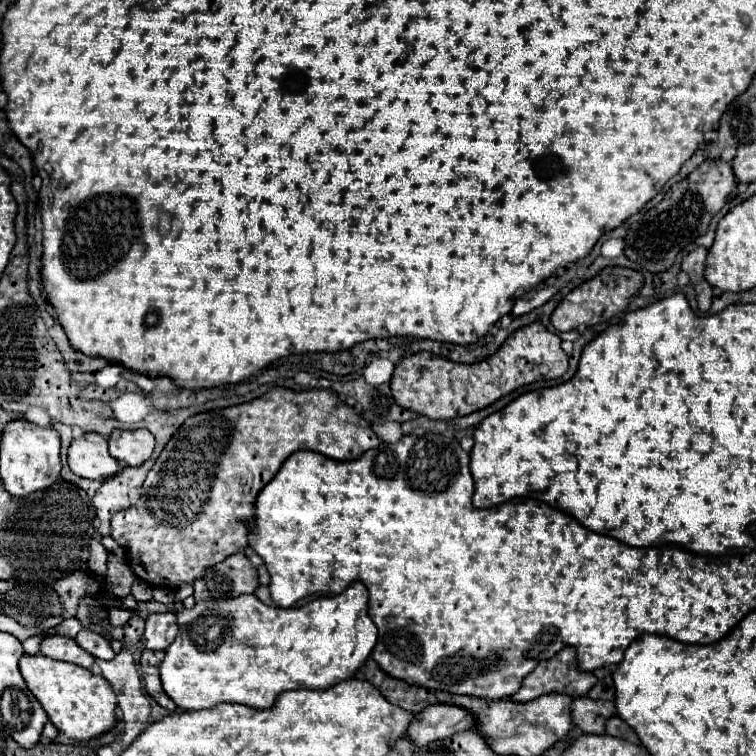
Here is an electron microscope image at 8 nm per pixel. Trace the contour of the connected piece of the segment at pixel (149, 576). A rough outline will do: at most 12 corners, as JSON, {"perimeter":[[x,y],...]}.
{"perimeter":[[273,388],[171,436],[111,536],[177,588],[247,546],[297,450],[355,460],[373,426]]}

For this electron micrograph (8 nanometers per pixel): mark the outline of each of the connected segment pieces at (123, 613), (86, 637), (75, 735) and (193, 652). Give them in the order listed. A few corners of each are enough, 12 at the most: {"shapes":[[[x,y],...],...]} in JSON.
{"shapes":[[[109,608],[109,620],[113,626],[125,624],[131,610]],[[83,628],[75,642],[95,658],[115,656],[109,640]],[[43,654],[19,660],[55,728],[89,740],[115,726],[103,676]],[[367,588],[177,612],[163,690],[269,708],[369,658]]]}

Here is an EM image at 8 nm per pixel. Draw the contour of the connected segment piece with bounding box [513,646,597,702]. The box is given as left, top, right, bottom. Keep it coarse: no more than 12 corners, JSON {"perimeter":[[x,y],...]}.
{"perimeter":[[577,650],[541,660],[515,702],[563,692],[585,696],[597,682],[577,666]]}

